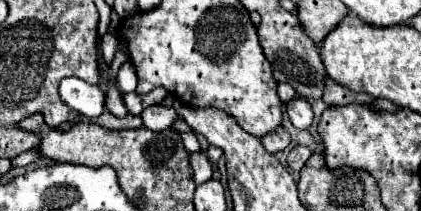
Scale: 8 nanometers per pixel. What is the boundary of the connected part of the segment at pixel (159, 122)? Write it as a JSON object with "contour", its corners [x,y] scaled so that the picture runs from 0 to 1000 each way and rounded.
{"contour":[[[352,502],[342,531],[337,531],[337,569],[342,569],[342,597],[361,626],[385,626],[385,616],[399,616],[413,597],[413,578],[423,569],[423,531],[409,512],[409,502]]]}

